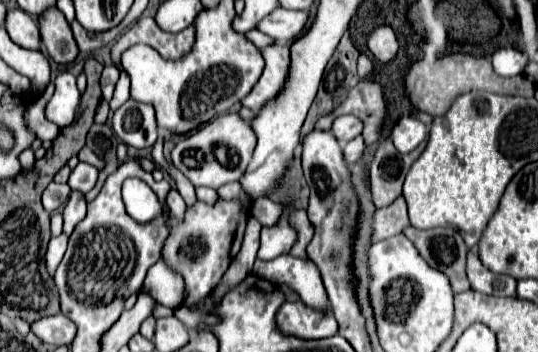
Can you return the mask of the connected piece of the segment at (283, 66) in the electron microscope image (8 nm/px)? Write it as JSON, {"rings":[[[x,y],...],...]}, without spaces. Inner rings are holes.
{"rings":[[[277,42],[273,46],[263,48],[263,58],[265,58],[263,76],[259,78],[251,94],[247,94],[247,98],[243,98],[241,102],[251,110],[261,110],[267,102],[275,100],[283,92],[289,76],[289,64],[291,64],[289,44]]]}

